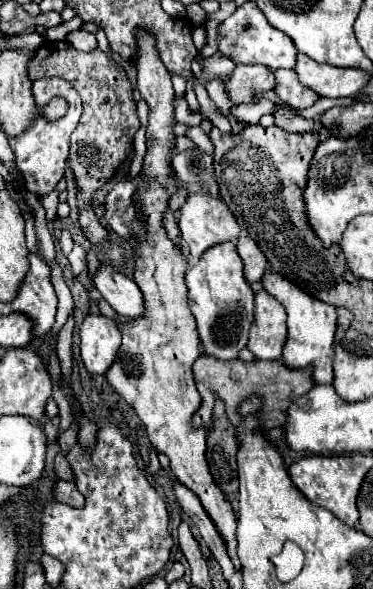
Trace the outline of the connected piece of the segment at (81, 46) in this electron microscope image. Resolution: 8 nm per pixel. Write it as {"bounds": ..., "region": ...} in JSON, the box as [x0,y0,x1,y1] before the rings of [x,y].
{"bounds":[68,30,98,50],"region":[[[86,30],[70,32],[70,34],[68,34],[68,42],[70,42],[72,46],[76,46],[78,50],[94,50],[94,48],[98,46],[96,36],[92,36],[92,34],[86,32]]]}

